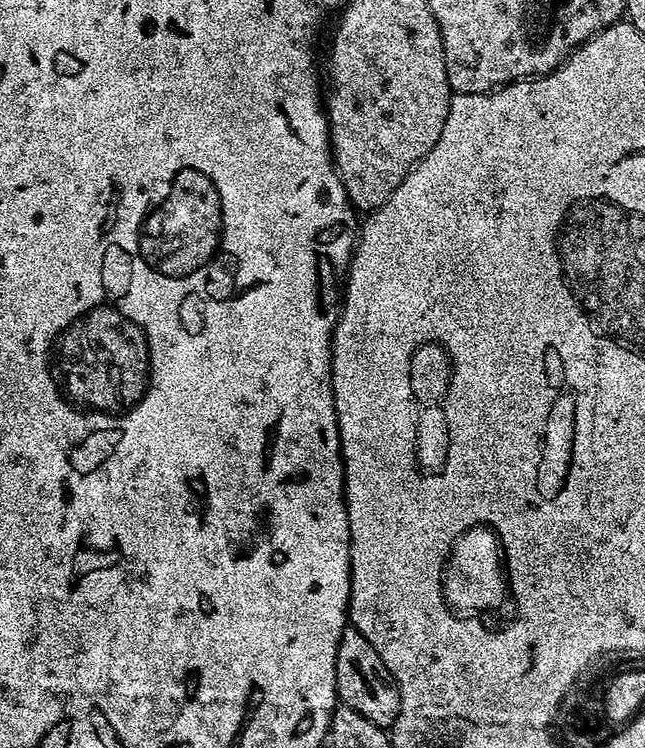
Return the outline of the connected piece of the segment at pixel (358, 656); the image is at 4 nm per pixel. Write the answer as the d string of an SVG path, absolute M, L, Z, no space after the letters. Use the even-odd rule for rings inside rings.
M351 626L345 627L338 642L336 695L343 707L362 714L362 718L385 730L391 729L400 713L400 688L394 682L390 670L386 670L382 658L378 658L378 650L374 650L374 646L362 638L358 629Z

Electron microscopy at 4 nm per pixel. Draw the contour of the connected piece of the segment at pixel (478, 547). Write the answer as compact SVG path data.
M468 528L452 541L442 569L442 587L448 607L464 614L484 614L480 612L488 612L506 600L506 569L500 541L492 529Z

